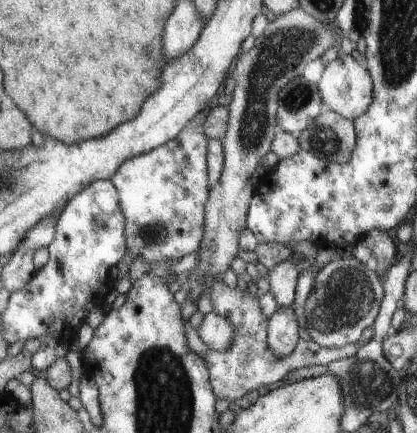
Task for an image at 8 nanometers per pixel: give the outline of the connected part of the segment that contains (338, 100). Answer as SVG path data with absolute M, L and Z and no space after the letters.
M341 53L334 61L327 64L323 76L316 86L322 101L329 106L330 110L352 121L364 116L369 110L369 105L372 105L375 100L375 86L371 75L353 59L352 55Z

